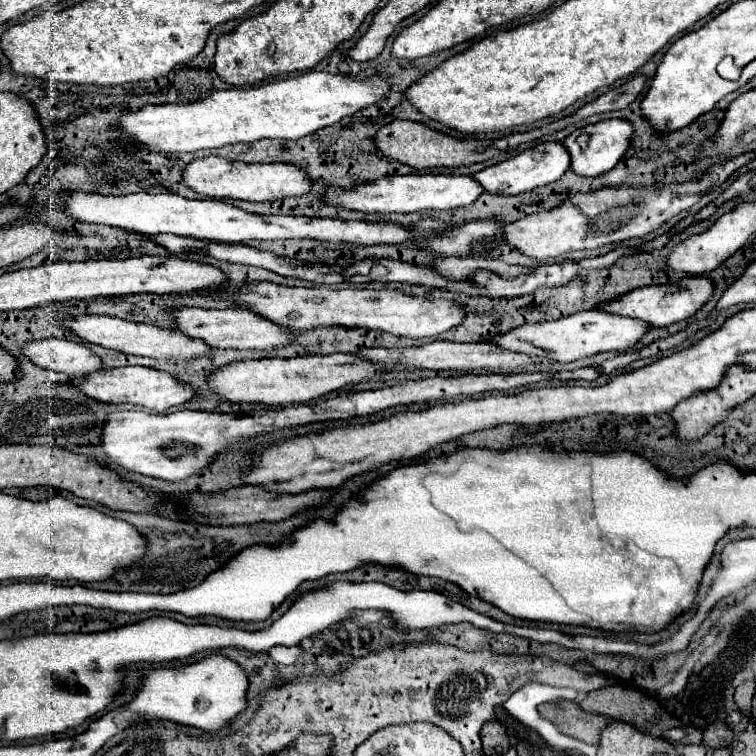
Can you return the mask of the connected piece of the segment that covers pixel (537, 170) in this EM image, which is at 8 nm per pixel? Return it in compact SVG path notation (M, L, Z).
M539 143L531 149L525 149L523 153L503 161L503 163L497 163L497 165L491 165L479 173L475 173L475 179L485 187L485 191L489 193L499 193L499 195L519 195L519 193L525 193L525 191L531 191L535 187L541 187L541 185L547 185L547 183L553 183L557 181L571 165L571 157L569 157L569 151L565 149L563 143Z

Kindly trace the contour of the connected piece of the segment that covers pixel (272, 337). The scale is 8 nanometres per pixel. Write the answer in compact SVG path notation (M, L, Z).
M175 307L167 309L167 315L175 321L177 329L191 337L201 339L211 347L221 349L273 349L281 345L289 345L293 333L281 329L279 325L247 311L247 309L201 309L201 307Z

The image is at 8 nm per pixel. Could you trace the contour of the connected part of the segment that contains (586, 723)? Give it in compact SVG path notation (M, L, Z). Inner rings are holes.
M575 701L545 703L539 707L539 713L551 723L555 723L561 733L577 737L585 743L599 743L599 733L609 721L609 717L605 715L593 715L583 711Z

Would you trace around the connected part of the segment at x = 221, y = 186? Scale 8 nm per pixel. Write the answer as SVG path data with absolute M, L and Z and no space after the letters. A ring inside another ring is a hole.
M223 157L195 159L183 171L183 181L193 191L213 199L243 199L243 201L275 201L285 197L307 195L313 187L313 179L305 169L291 163L239 163Z

